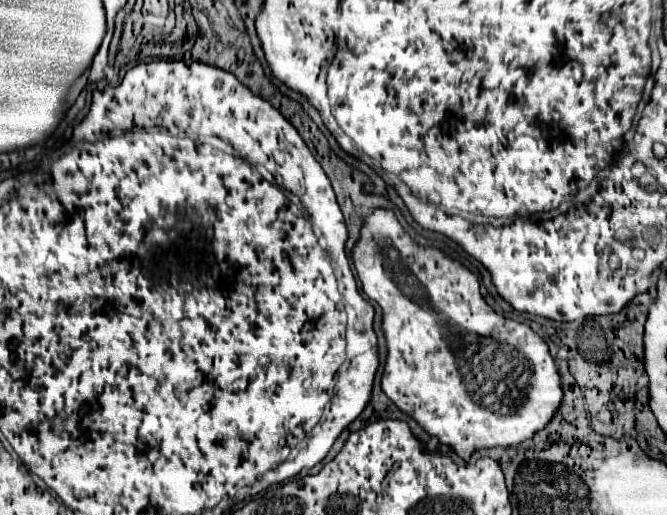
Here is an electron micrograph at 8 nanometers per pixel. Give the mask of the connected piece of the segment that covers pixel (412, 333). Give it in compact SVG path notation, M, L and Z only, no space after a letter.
M376 210L364 222L366 224L362 228L358 246L354 248L354 264L356 264L356 272L358 272L358 278L362 282L364 294L370 300L376 300L378 306L384 310L382 330L386 334L386 342L388 342L388 360L386 360L386 370L384 370L384 376L382 376L382 392L402 412L410 414L426 432L430 432L430 436L436 436L442 444L452 446L452 450L464 460L468 460L472 456L472 452L480 450L480 448L516 446L516 444L532 438L534 432L542 430L548 424L548 420L552 418L552 414L556 412L556 408L560 406L560 402L562 402L560 376L558 376L554 360L552 360L552 356L548 352L548 344L536 332L532 332L526 324L508 320L508 318L496 314L492 308L488 308L488 304L480 296L480 282L478 282L476 274L466 270L460 262L454 262L454 260L446 258L442 252L438 252L434 248L422 248L422 246L414 244L414 240L402 230L400 222L396 220L396 216L392 212Z

